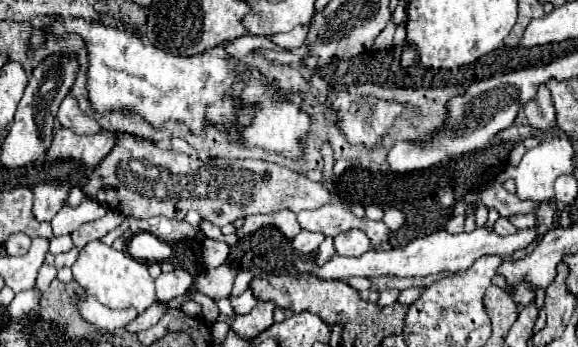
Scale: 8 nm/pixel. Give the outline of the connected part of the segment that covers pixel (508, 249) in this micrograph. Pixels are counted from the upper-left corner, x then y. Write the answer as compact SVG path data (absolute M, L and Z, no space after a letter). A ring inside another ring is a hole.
M485 227L475 229L471 233L459 233L451 235L447 231L437 231L433 235L413 239L405 247L389 247L389 249L371 249L361 257L343 257L343 255L333 255L329 261L323 265L315 265L311 271L307 271L313 277L327 279L327 281L347 281L351 277L425 277L425 275L435 275L435 273L459 273L467 271L475 259L481 255L501 255L509 257L513 251L529 245L535 239L537 229L521 229L517 235L507 235L501 237L497 233L489 233Z

